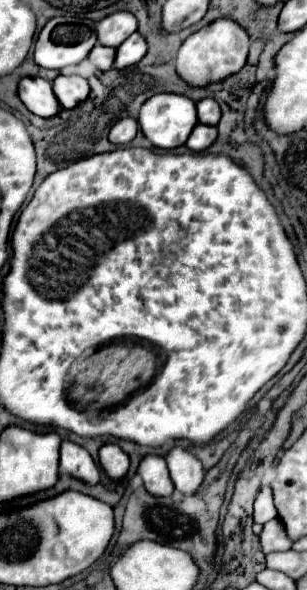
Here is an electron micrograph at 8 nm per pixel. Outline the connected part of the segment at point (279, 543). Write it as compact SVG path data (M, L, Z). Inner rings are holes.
M279 518L267 522L263 526L263 532L261 532L261 548L265 554L269 552L275 552L275 550L289 550L291 548L291 542L287 538L287 532L283 530L283 524L279 522Z

